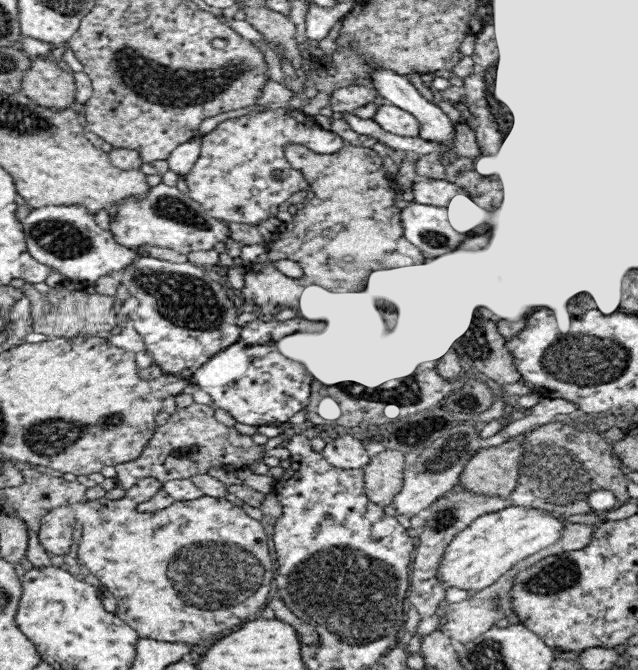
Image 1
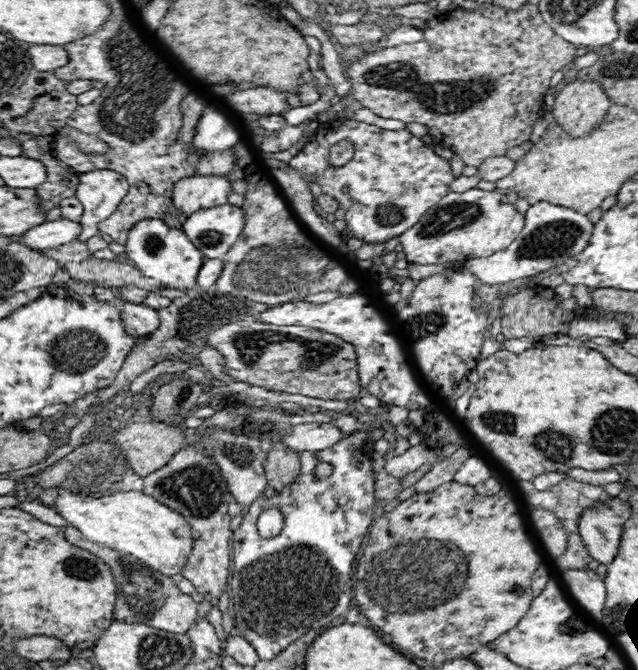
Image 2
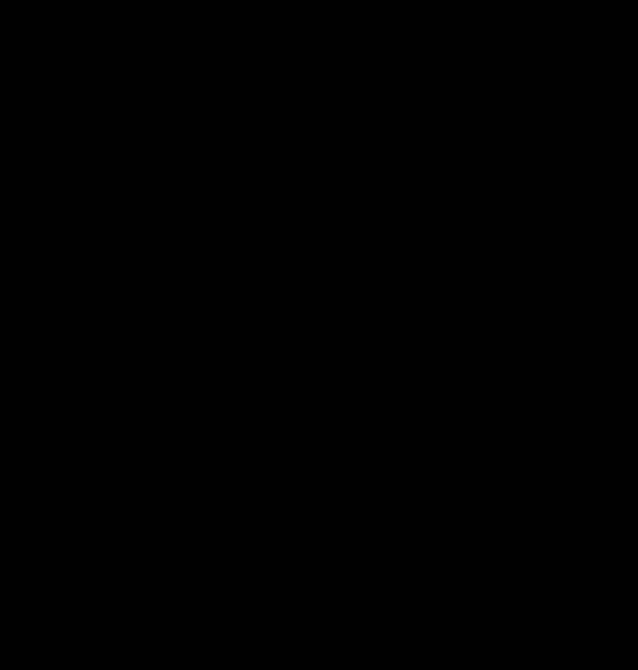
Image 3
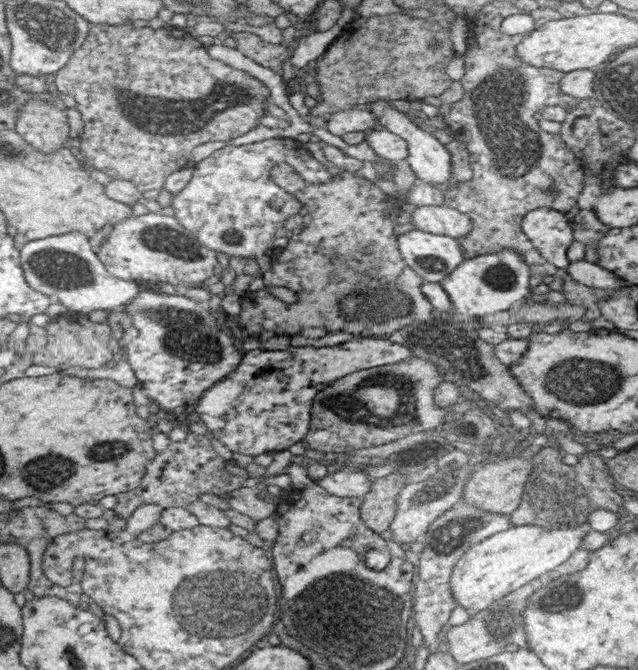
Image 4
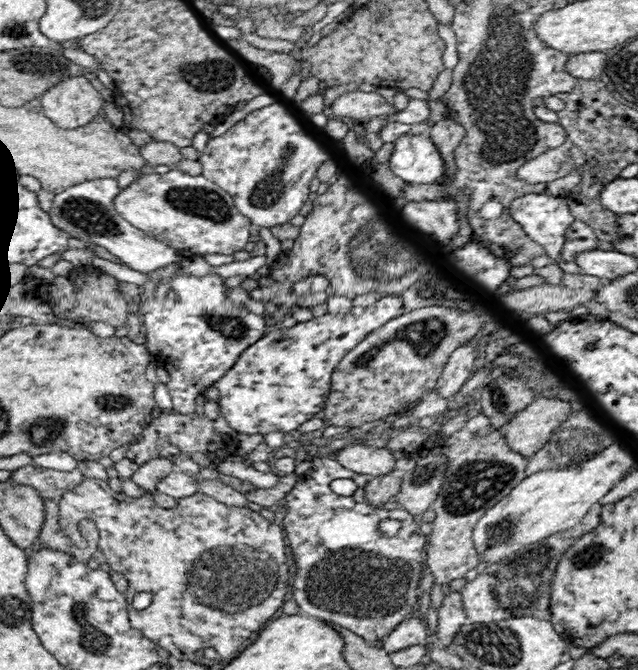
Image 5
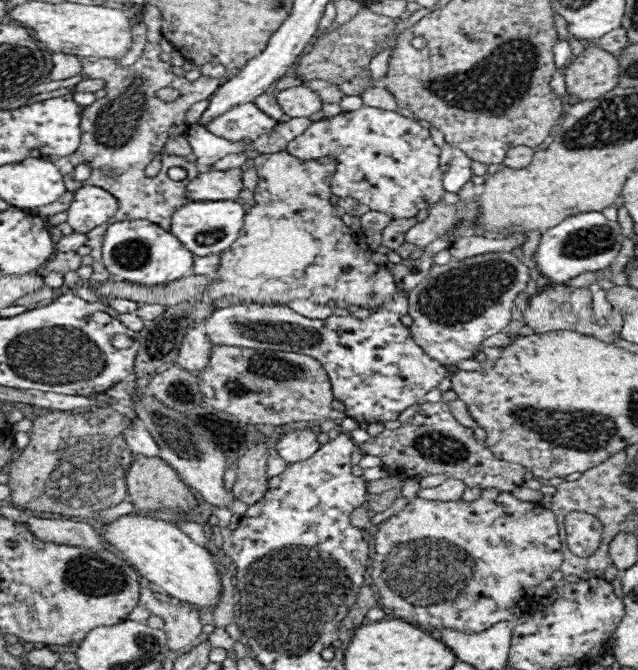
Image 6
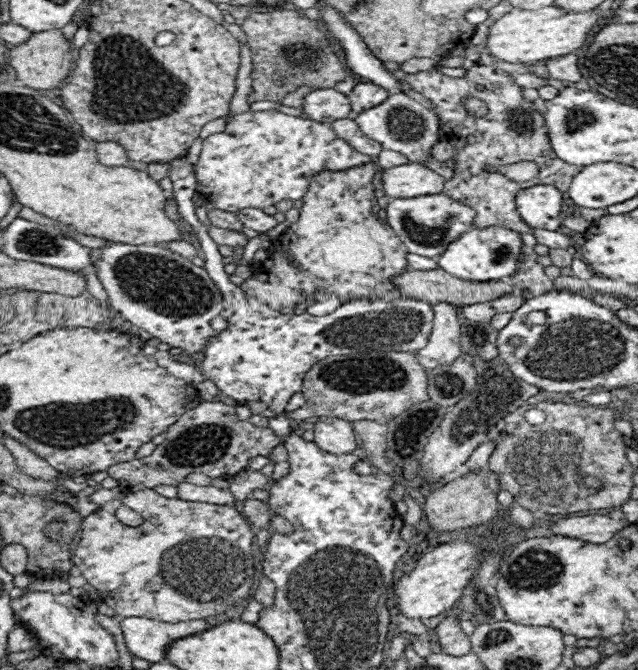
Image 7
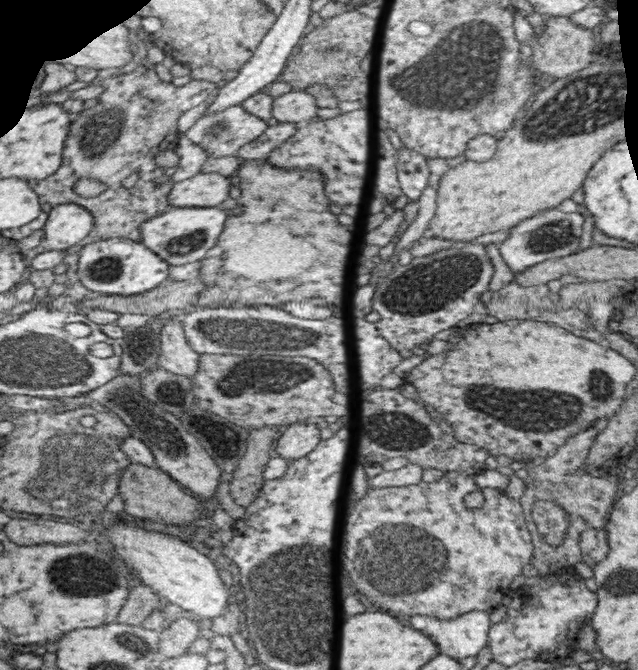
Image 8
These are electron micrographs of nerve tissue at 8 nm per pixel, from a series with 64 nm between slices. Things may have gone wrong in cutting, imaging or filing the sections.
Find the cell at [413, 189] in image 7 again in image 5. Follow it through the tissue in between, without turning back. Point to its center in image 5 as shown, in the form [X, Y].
[435, 217]

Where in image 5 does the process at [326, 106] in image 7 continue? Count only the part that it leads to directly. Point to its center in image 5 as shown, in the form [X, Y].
[357, 105]

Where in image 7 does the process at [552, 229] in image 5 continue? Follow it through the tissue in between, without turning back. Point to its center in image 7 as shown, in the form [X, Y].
[540, 207]

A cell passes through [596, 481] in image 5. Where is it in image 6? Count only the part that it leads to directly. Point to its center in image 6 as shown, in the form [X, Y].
[164, 553]

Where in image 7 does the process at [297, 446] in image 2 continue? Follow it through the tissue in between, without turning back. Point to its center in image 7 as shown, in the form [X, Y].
[334, 435]

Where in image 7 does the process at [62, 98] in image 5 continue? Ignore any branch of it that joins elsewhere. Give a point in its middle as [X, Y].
[43, 61]

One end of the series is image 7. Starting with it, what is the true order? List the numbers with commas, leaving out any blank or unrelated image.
7, 8, 6, 1, 4, 2, 5

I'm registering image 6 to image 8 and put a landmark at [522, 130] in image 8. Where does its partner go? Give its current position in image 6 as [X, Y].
[560, 142]

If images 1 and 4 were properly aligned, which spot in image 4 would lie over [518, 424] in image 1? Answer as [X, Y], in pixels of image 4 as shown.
[516, 446]

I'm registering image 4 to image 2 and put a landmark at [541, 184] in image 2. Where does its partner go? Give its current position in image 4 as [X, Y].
[80, 210]

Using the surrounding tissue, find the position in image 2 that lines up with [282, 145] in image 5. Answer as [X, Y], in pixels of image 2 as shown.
[372, 169]

